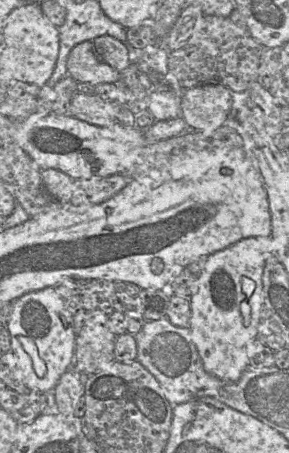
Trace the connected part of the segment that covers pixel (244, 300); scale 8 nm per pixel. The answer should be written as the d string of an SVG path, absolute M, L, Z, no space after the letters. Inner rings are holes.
M249 237L206 257L206 263L190 295L190 331L206 372L237 381L248 368L251 344L258 338L262 310L262 274L266 256L272 252L268 237Z

